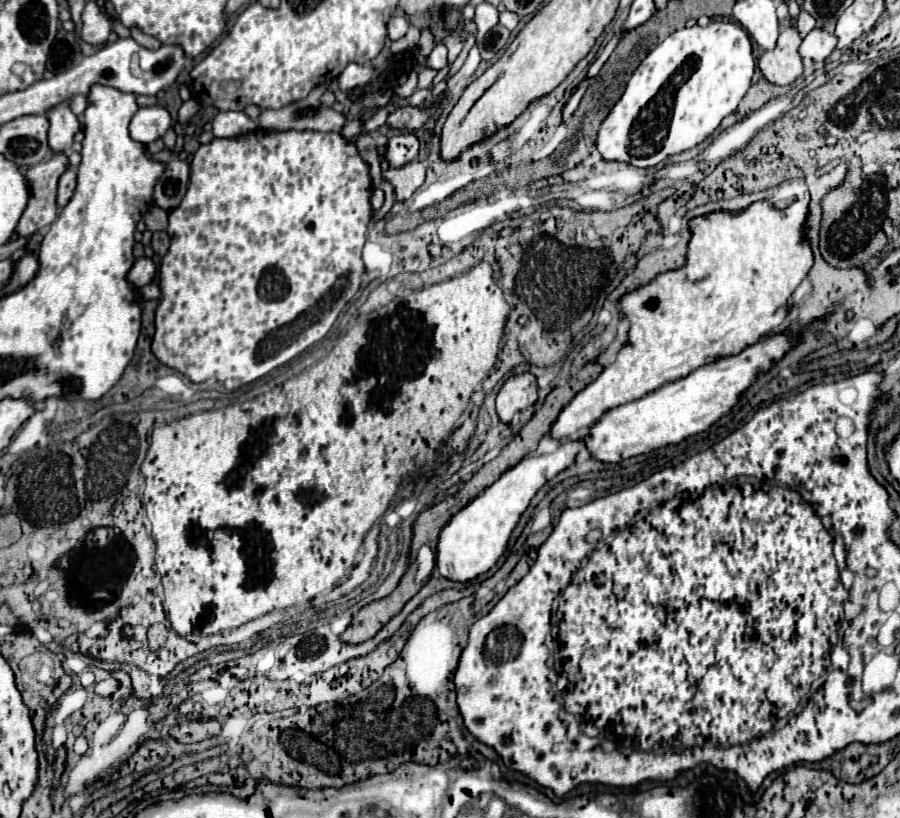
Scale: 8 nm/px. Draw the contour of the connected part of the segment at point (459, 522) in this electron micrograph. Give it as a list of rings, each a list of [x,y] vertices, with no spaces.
[[[584,438],[560,442],[556,452],[542,456],[526,456],[520,464],[504,472],[492,486],[488,486],[478,498],[464,506],[452,520],[444,526],[438,538],[436,568],[452,582],[470,582],[480,574],[486,574],[506,552],[508,538],[512,536],[520,516],[528,508],[534,494],[558,472],[574,464],[578,452],[584,448]]]

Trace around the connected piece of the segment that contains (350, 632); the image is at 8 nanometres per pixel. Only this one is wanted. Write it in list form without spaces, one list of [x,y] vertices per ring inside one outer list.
[[[404,576],[398,588],[390,596],[370,602],[354,616],[352,624],[342,634],[342,640],[358,644],[358,642],[366,642],[368,638],[374,638],[382,630],[382,626],[388,624],[404,608],[408,598],[412,598],[418,590],[420,584],[416,584],[414,580],[406,580]]]

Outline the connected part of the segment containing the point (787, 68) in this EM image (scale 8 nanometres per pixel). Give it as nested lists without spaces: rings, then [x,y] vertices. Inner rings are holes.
[[[790,26],[784,32],[780,32],[776,48],[760,56],[758,68],[768,82],[788,86],[802,74],[802,58],[798,54],[800,42],[802,38],[798,36],[798,30]]]

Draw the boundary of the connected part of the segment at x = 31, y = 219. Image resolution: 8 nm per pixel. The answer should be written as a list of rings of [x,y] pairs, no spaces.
[[[52,154],[44,160],[44,164],[30,166],[24,174],[24,180],[30,186],[30,200],[20,216],[16,226],[18,236],[30,236],[42,232],[50,226],[58,214],[56,206],[56,186],[62,172],[68,168],[66,154]]]

